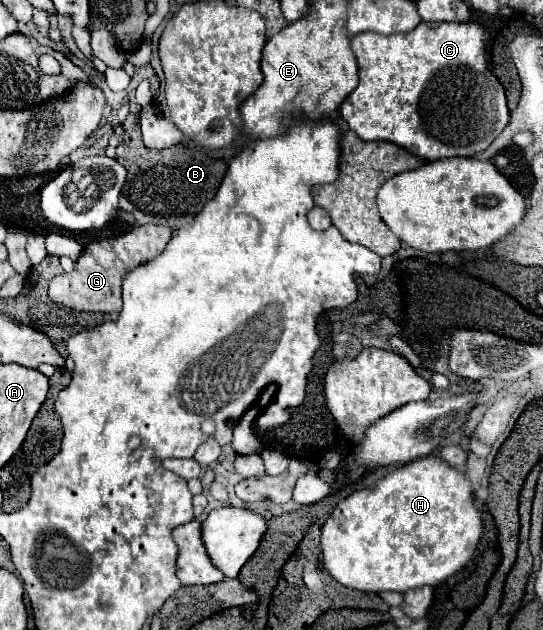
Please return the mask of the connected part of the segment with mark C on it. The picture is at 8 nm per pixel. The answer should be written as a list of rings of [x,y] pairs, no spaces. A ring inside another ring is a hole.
[[[420,23],[406,35],[360,33],[352,37],[352,51],[360,67],[358,87],[340,105],[340,115],[362,141],[390,141],[410,153],[438,161],[446,157],[474,157],[510,123],[504,87],[490,73],[484,51],[484,29],[478,23]]]

